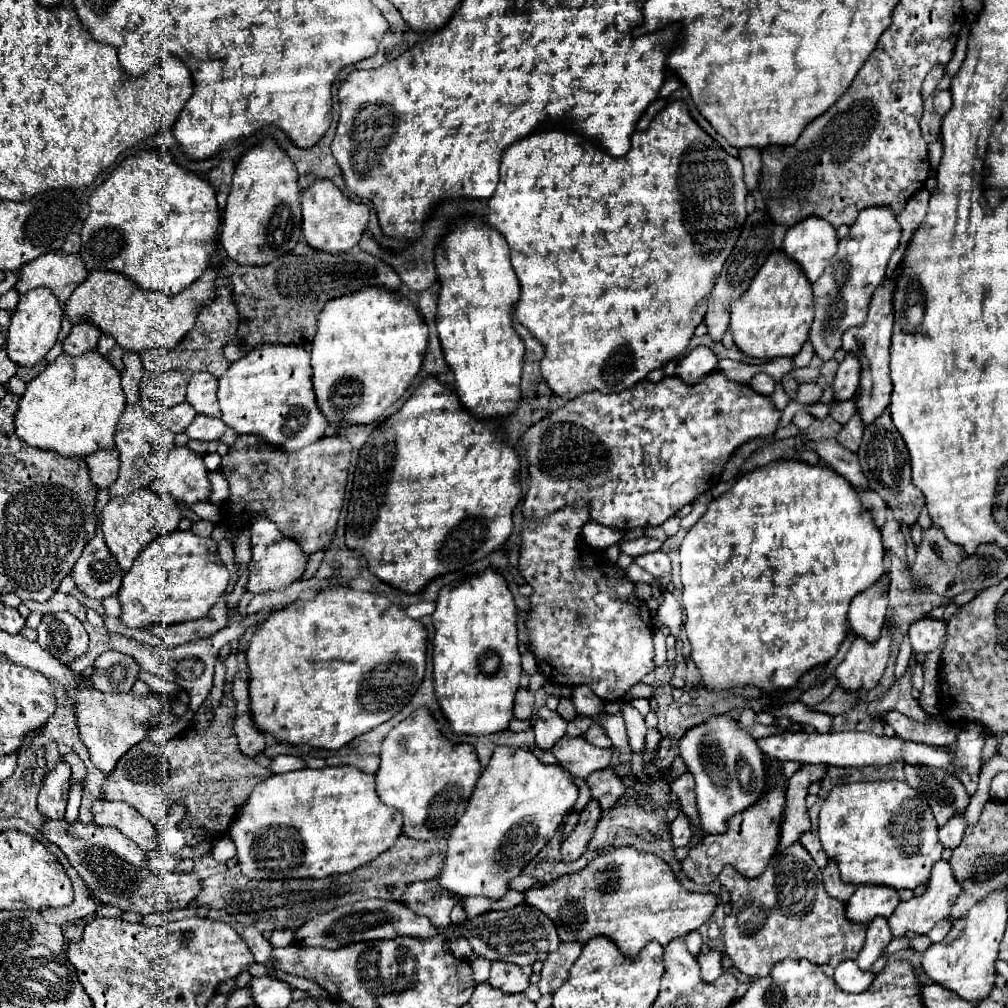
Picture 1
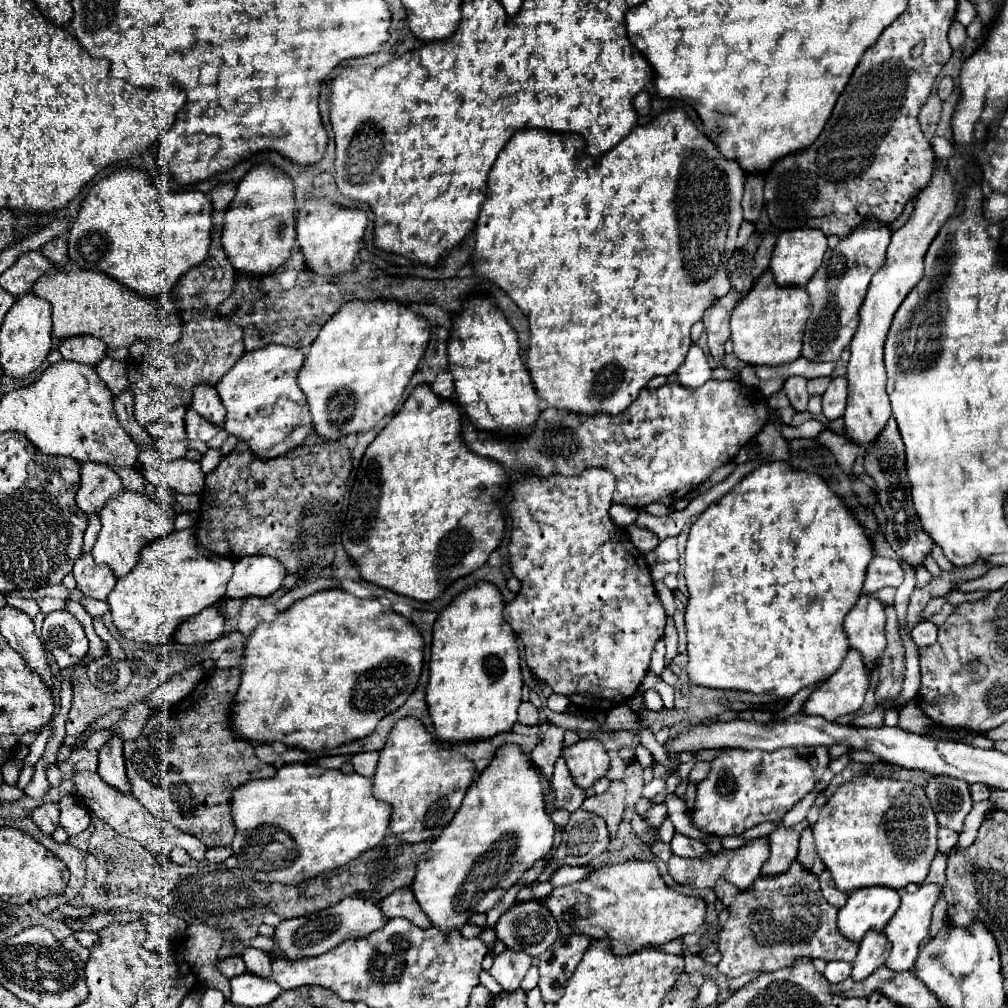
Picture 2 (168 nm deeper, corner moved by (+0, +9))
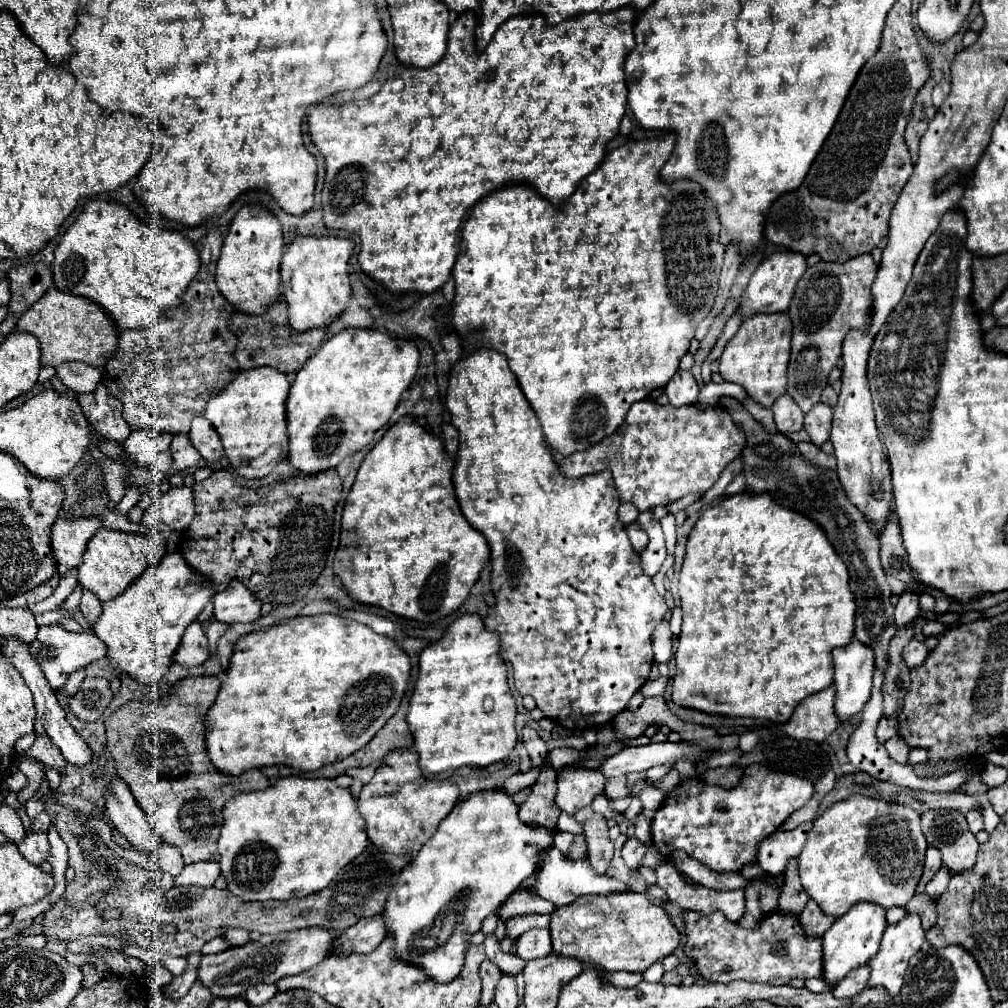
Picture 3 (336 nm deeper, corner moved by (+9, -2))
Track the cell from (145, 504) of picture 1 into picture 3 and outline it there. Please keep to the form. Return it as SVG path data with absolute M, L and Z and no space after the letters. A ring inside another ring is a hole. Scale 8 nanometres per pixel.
M99 528L99 532L87 544L87 550L83 554L83 564L79 566L77 580L85 590L93 592L101 602L107 602L123 594L127 586L143 574L145 568L159 564L165 552L167 552L165 540L161 536L153 536L153 534L135 536L135 534Z

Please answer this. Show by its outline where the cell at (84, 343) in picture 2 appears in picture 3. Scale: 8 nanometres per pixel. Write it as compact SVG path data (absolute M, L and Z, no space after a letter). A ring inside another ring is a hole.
M67 362L57 368L57 378L75 394L89 394L101 382L101 372L83 362Z

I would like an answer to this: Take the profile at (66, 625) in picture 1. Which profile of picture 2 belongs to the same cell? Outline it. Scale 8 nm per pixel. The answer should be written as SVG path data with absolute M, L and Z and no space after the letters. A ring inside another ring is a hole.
M54 611L42 623L42 639L62 669L80 663L88 651L88 639L80 621L68 611Z

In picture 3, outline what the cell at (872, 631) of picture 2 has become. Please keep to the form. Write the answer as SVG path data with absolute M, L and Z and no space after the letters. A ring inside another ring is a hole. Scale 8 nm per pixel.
M857 640L845 648L833 650L833 686L835 686L835 714L841 722L863 710L871 696L871 680L875 670L873 650Z

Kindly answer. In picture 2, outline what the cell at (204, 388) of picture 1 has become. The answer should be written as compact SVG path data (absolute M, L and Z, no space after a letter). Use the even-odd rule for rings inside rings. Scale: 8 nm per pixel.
M198 383L192 391L192 405L196 413L204 415L204 419L222 425L224 423L224 405L220 403L220 397L216 395L216 389L206 383Z

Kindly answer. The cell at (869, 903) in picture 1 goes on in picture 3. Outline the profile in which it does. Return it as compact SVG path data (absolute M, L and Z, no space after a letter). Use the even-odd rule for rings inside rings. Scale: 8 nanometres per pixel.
M859 902L859 906L853 906L843 918L837 918L835 924L823 934L823 980L831 986L837 986L839 980L843 980L853 968L859 968L869 962L871 956L877 954L879 942L883 936L887 922L885 922L885 910L881 906L875 906L873 902Z

